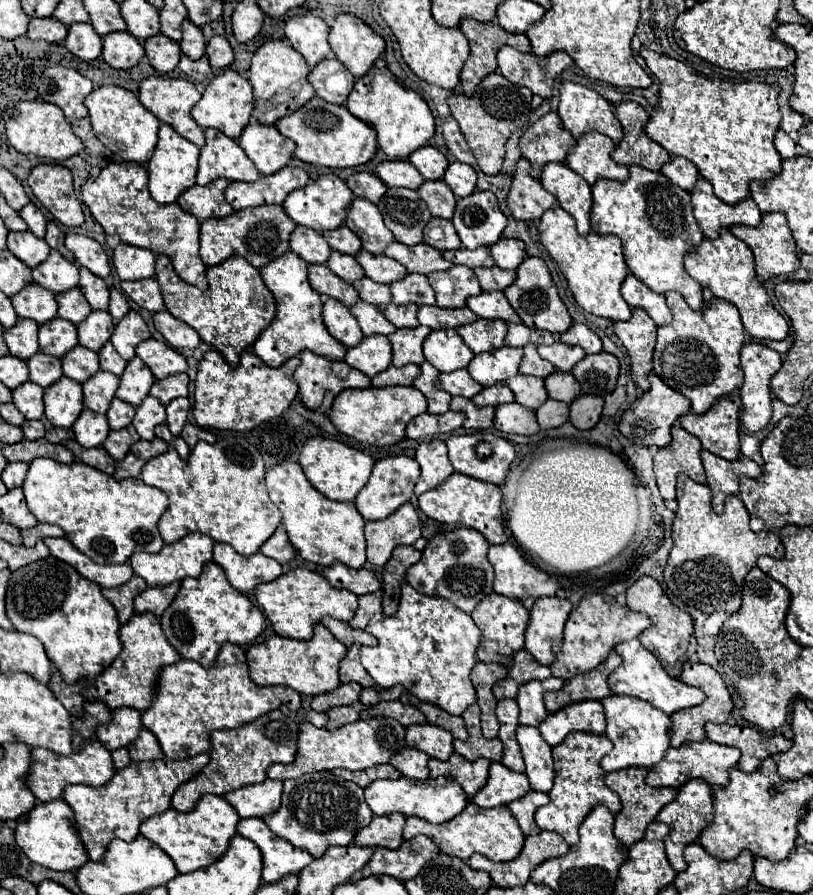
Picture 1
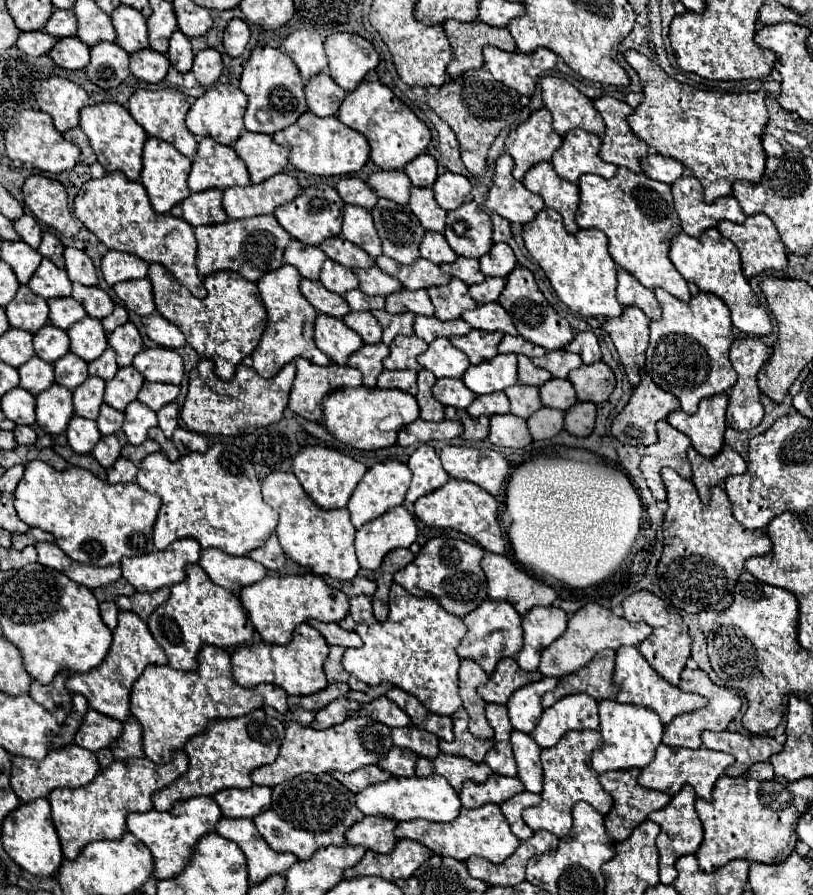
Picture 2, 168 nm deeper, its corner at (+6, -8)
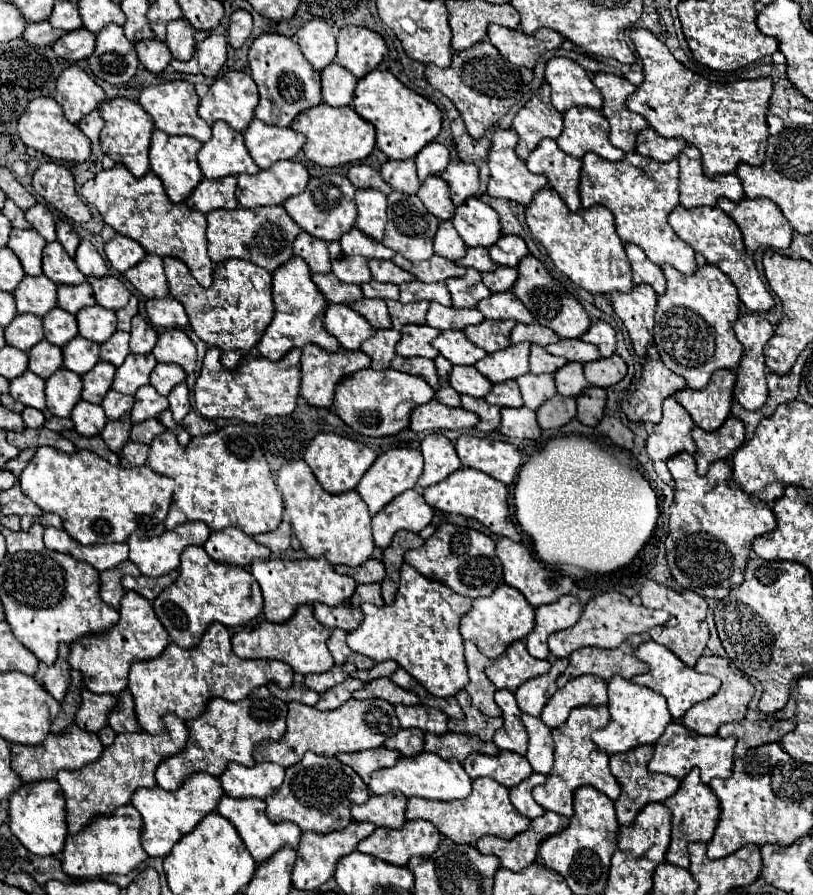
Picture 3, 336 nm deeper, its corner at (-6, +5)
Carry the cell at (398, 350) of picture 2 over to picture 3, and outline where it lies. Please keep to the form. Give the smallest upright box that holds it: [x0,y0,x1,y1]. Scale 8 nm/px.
[397,324,439,358]

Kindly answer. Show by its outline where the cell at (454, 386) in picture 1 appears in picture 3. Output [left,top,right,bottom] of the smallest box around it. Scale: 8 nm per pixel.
[449,366,493,398]

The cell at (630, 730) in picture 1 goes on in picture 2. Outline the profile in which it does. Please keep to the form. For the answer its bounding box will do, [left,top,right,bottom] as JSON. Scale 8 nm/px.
[591,701,663,773]

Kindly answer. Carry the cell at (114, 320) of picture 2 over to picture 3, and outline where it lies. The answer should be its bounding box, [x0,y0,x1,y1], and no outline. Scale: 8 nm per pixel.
[117,296,137,332]

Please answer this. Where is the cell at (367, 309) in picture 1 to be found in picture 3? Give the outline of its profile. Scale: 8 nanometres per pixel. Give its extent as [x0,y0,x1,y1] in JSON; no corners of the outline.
[351,298,391,330]

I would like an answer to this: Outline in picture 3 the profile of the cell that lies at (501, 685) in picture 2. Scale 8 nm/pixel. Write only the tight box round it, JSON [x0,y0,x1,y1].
[485,642,549,692]

